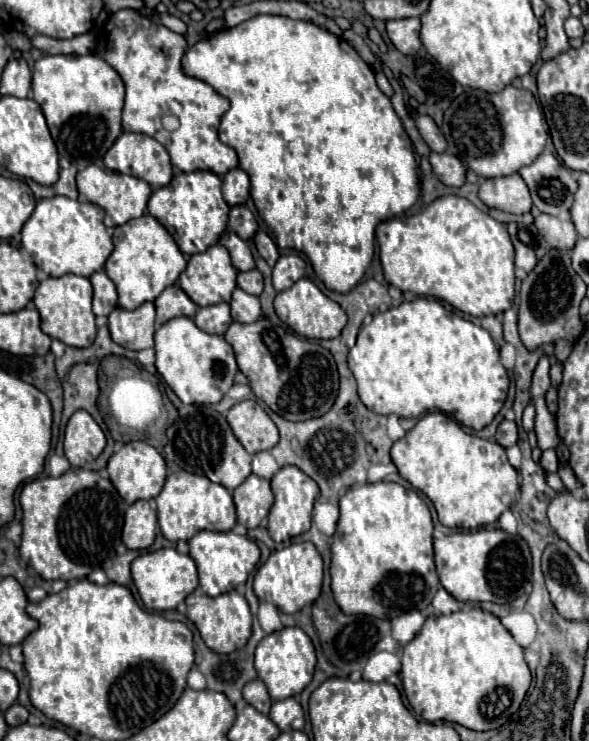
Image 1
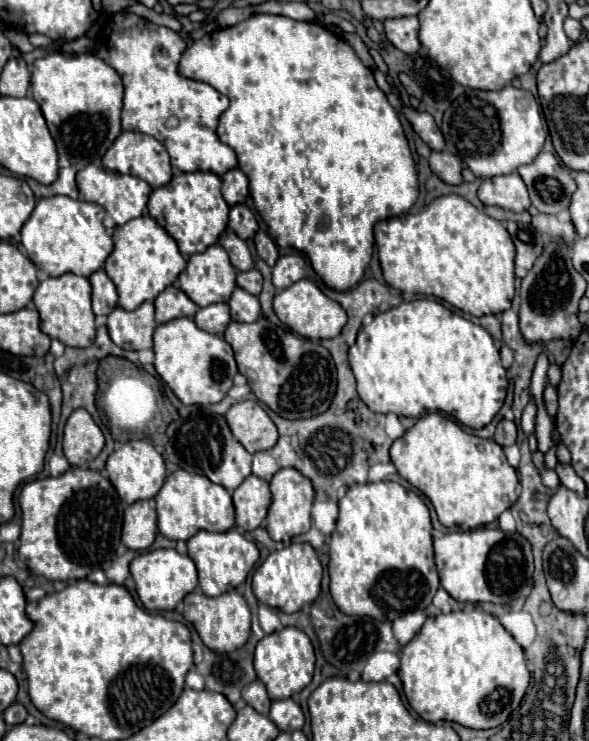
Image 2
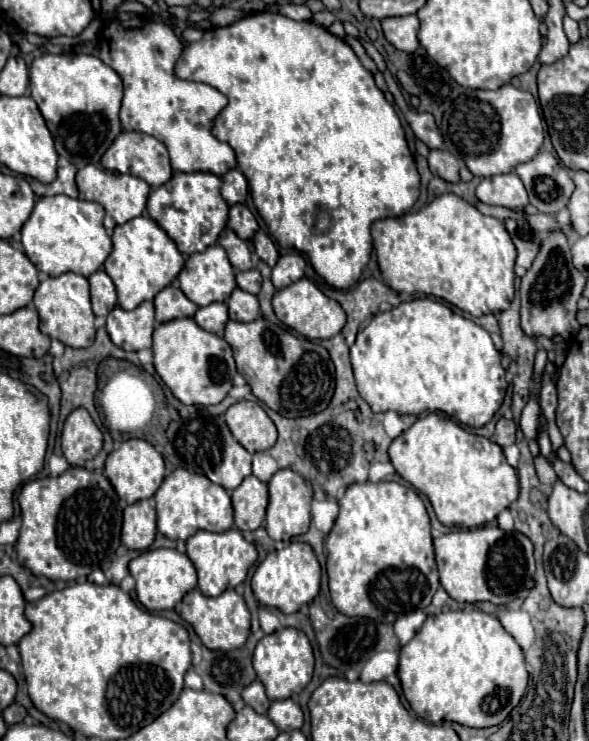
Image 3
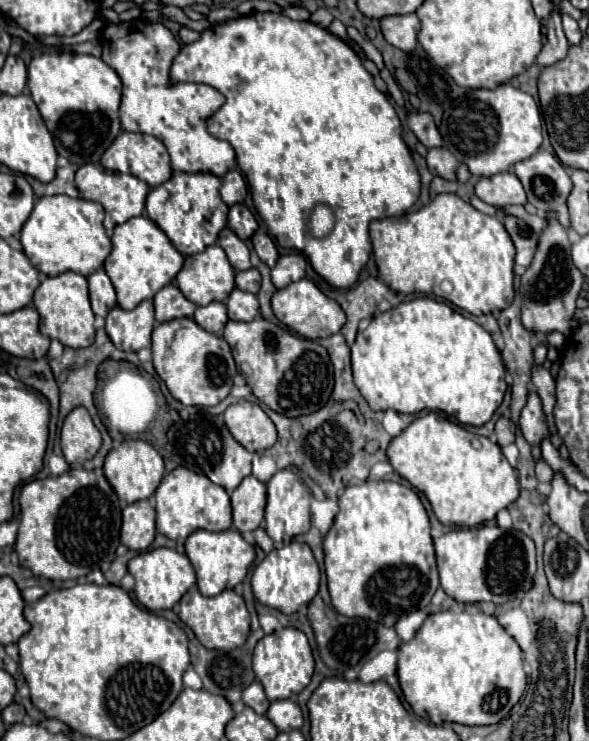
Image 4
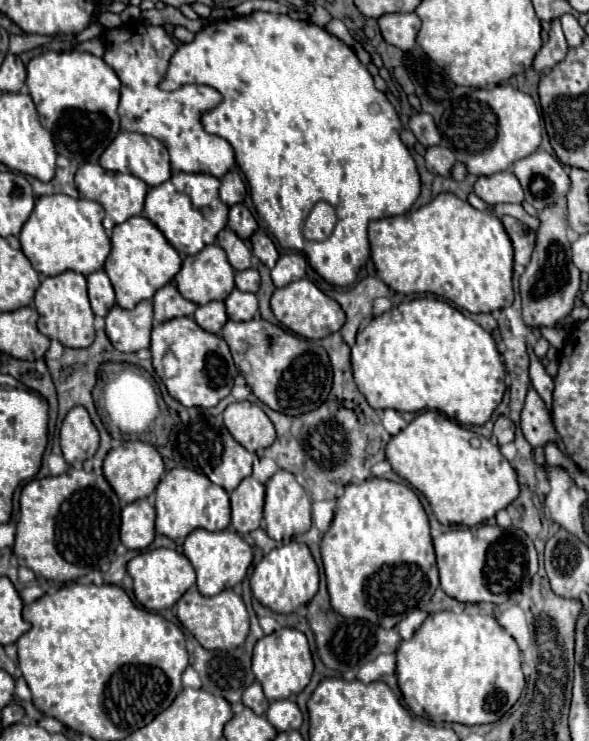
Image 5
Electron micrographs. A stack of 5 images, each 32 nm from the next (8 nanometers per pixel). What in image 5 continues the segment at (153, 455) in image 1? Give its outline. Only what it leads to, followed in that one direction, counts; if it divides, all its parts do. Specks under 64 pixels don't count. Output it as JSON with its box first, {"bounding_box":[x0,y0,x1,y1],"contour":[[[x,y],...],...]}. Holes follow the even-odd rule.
{"bounding_box":[104,440,164,504],"contour":[[[126,440],[126,442],[122,442],[120,450],[114,448],[104,458],[104,476],[110,482],[110,486],[114,488],[114,492],[118,494],[122,504],[130,504],[130,502],[148,498],[156,490],[156,484],[160,482],[162,474],[164,474],[162,456],[158,454],[158,450],[154,446],[140,442],[140,440]]]}

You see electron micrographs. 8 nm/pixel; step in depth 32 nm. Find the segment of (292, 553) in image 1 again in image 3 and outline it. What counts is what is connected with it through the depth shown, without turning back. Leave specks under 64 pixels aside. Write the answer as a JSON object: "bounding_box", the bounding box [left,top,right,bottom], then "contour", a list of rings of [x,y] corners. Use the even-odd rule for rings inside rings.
{"bounding_box":[252,542,322,614],"contour":[[[292,542],[290,546],[282,550],[274,550],[266,556],[266,560],[256,568],[252,576],[252,590],[260,604],[278,608],[284,614],[298,612],[302,604],[310,604],[320,590],[320,576],[322,568],[316,560],[316,554],[310,544],[304,542]]]}

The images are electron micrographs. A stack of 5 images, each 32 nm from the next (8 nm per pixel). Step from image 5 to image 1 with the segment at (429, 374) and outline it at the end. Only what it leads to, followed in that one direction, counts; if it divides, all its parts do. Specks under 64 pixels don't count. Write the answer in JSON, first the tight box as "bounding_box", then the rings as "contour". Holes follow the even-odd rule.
{"bounding_box":[348,298,510,430],"contour":[[[428,298],[402,302],[396,308],[376,314],[370,324],[360,328],[356,346],[348,354],[348,366],[356,378],[359,398],[368,410],[382,416],[396,414],[398,418],[420,418],[428,412],[444,412],[472,430],[482,430],[494,420],[504,406],[510,386],[508,372],[500,364],[498,346],[490,334],[470,320],[448,312],[438,300]]]}

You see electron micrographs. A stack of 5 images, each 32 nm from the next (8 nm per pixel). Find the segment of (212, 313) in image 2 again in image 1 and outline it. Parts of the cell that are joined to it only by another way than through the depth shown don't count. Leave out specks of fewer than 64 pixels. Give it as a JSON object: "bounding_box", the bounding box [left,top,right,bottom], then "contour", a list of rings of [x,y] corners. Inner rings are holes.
{"bounding_box":[194,302,232,336],"contour":[[[226,302],[222,304],[214,304],[214,306],[206,306],[200,308],[196,318],[194,318],[196,326],[208,334],[218,334],[224,336],[224,332],[228,330],[228,326],[232,324],[232,316],[230,316],[230,306]]]}

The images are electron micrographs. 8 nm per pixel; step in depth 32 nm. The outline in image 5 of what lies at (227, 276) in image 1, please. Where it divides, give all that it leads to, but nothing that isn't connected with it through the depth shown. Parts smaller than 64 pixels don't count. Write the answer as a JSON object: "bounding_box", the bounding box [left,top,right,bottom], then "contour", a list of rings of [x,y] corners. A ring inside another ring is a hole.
{"bounding_box":[176,244,234,306],"contour":[[[210,244],[194,256],[186,256],[176,286],[186,300],[204,306],[212,300],[226,300],[234,290],[234,270],[218,244]]]}

